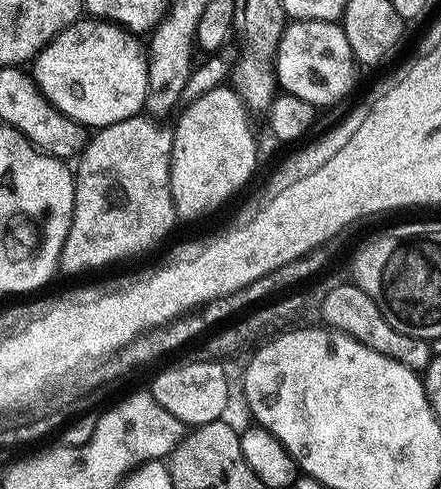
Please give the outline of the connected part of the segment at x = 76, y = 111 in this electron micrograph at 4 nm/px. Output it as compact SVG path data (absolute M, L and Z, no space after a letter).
M80 17L35 56L35 84L59 111L88 129L131 119L144 110L149 85L149 51L139 39L117 23Z

